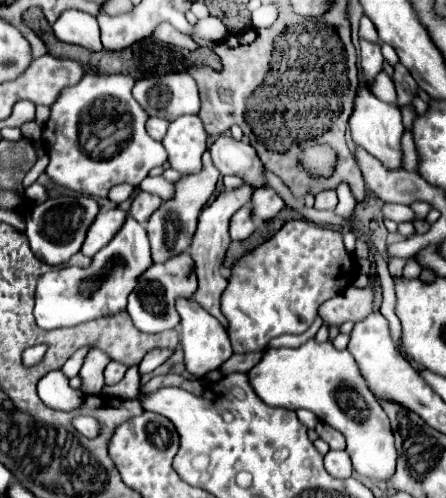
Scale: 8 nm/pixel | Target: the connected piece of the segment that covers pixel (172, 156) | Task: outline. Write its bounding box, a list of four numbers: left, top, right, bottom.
[162,116,206,174]

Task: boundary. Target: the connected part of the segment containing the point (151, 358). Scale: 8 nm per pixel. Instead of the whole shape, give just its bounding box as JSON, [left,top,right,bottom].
[140,350,174,374]

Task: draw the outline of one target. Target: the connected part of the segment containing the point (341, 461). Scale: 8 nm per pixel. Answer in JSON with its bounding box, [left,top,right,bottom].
[324,450,352,480]

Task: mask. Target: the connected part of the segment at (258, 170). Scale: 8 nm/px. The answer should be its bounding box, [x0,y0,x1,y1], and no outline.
[208,134,266,186]

